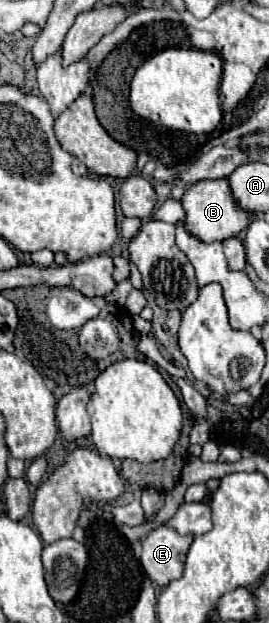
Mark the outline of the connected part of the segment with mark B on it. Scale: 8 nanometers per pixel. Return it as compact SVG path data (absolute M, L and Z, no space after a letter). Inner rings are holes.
M227 179L193 183L189 189L185 189L185 195L181 197L181 205L185 209L183 225L185 225L187 233L191 233L193 237L197 237L203 243L225 241L229 237L235 237L243 227L247 227L253 221L253 217L249 217L249 213L245 213L243 209L237 209L233 195L229 193Z

